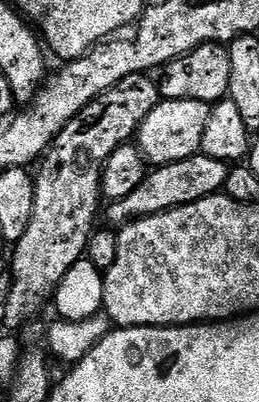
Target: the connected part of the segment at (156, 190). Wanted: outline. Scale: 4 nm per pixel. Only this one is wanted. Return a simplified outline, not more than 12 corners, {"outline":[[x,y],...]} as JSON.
{"outline":[[204,154],[154,167],[108,205],[113,226],[208,196],[230,165]]}

